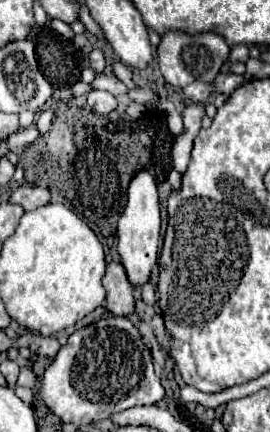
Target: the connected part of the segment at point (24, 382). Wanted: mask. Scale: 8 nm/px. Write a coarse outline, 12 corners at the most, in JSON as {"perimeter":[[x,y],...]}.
{"perimeter":[[30,365],[22,367],[18,385],[34,387],[36,375]]}

